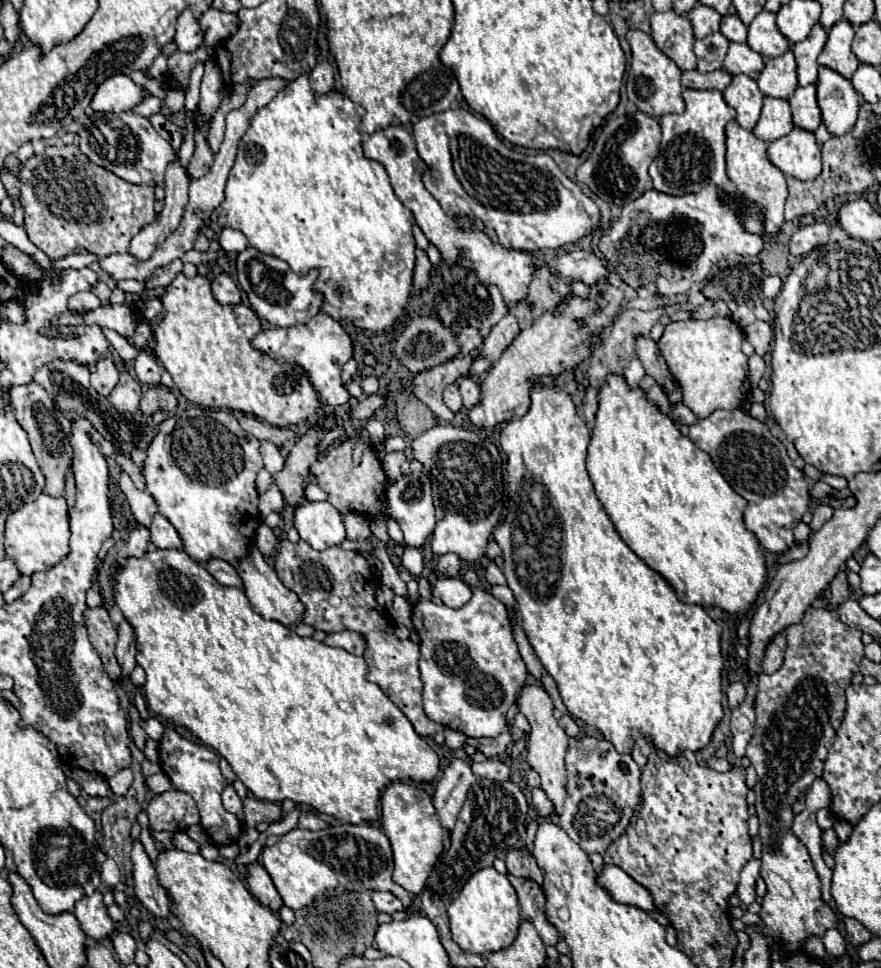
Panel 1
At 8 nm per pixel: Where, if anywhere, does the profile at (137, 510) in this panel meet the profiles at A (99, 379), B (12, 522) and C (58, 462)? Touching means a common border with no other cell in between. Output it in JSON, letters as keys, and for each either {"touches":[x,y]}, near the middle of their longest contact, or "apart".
{"A":"apart","B":"apart","C":"apart"}

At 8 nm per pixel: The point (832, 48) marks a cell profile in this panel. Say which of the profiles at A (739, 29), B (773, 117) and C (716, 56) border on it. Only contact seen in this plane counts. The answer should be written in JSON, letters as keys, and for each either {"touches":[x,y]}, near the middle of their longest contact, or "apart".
{"A":"apart","B":"apart","C":"apart"}

